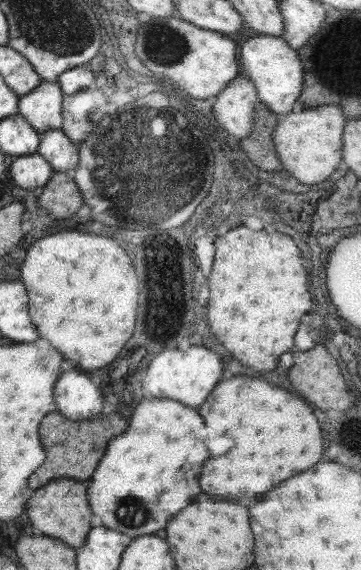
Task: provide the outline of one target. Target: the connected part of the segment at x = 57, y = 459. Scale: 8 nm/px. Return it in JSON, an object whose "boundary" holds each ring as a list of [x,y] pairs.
{"boundary":[[[56,410],[44,415],[39,422],[38,431],[40,434],[41,446],[46,450],[46,460],[38,466],[38,470],[28,478],[28,486],[34,490],[48,480],[72,478],[82,482],[88,480],[98,465],[100,456],[104,454],[104,448],[110,438],[122,434],[128,428],[128,422],[120,418],[118,414],[112,413],[106,417],[100,418],[100,426],[92,427],[91,422],[85,419],[78,421],[68,421],[62,417]]]}

